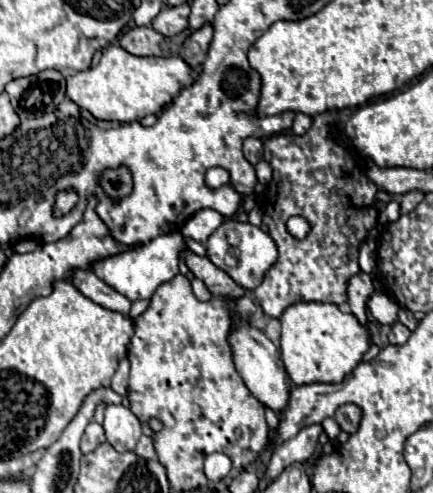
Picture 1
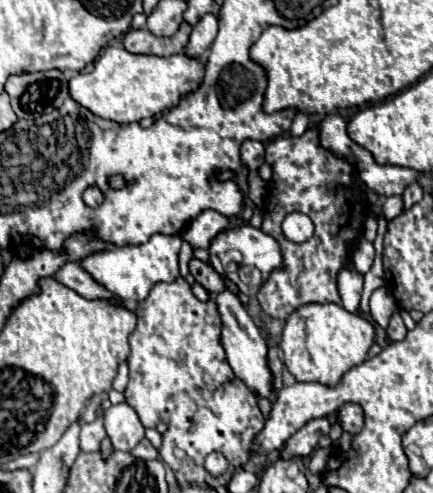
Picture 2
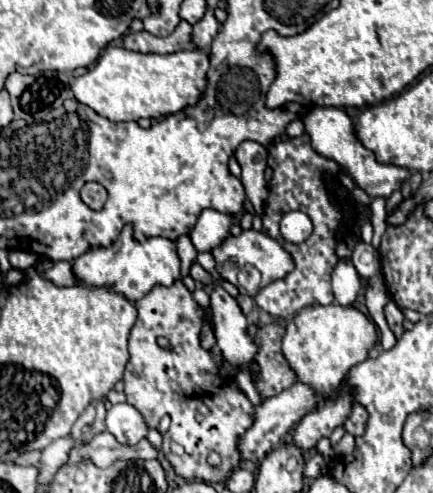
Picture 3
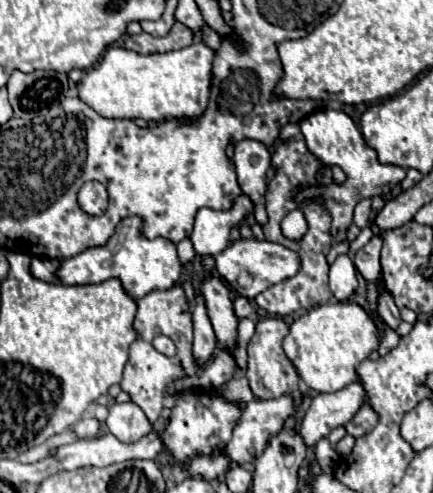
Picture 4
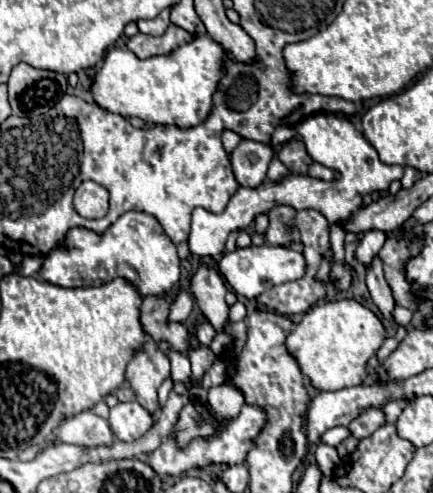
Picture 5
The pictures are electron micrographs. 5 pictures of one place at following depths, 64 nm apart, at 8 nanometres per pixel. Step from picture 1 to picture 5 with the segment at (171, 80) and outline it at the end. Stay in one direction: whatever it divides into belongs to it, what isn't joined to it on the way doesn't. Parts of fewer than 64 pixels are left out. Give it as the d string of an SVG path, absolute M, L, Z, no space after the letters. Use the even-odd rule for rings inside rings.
M194 38L166 56L138 58L130 50L110 48L102 68L92 76L88 92L94 104L124 118L138 116L148 124L176 124L180 128L200 124L212 108L212 94L222 78L224 48L208 38Z

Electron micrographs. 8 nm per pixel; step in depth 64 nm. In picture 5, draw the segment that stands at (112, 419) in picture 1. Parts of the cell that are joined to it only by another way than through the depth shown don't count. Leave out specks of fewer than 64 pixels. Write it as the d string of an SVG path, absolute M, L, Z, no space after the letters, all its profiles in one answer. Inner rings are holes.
M118 402L108 416L114 436L122 442L132 442L152 428L152 416L138 402Z

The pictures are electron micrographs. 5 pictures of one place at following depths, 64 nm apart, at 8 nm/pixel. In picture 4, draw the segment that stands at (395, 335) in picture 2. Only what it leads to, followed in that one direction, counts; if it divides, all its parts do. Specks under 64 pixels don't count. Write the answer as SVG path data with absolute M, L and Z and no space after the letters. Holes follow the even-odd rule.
M386 290L382 292L382 296L380 296L380 300L378 300L378 312L380 312L382 320L384 320L392 330L396 330L398 324L402 322L400 310L398 310L398 306L394 304L392 296L390 296Z

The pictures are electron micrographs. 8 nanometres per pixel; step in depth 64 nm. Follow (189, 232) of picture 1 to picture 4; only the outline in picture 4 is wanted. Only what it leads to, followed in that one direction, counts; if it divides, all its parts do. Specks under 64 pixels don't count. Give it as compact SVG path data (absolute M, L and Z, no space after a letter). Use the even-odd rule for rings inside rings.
M242 194L236 198L234 208L226 212L218 212L212 208L200 208L194 222L194 232L190 236L196 254L200 256L216 256L228 246L232 226L238 226L242 218L246 218L252 210L252 200Z

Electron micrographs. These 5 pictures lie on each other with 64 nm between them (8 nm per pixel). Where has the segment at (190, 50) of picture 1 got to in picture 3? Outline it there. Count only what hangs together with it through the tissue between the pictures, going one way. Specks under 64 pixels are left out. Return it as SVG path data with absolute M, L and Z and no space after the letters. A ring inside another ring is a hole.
M208 8L206 14L204 14L204 18L192 30L192 42L194 42L194 46L200 48L200 50L208 50L210 44L212 44L212 40L214 40L214 36L216 36L216 32L218 32L218 20L214 16L214 10Z

